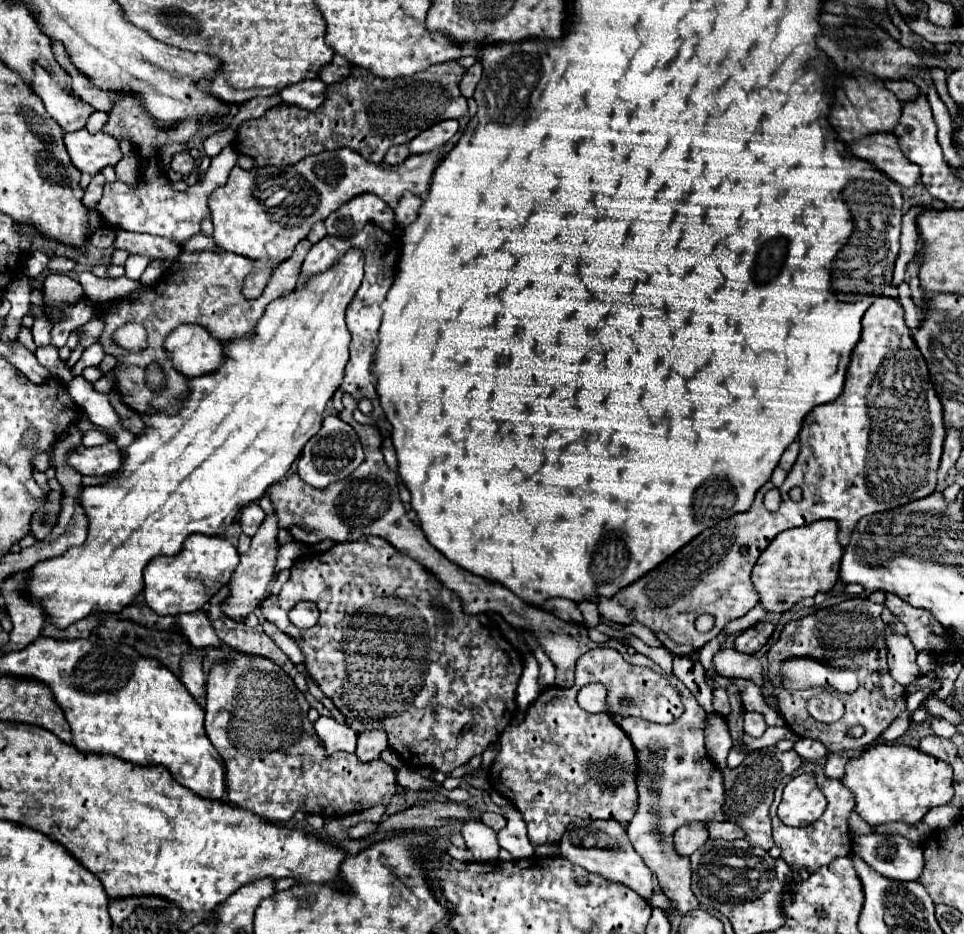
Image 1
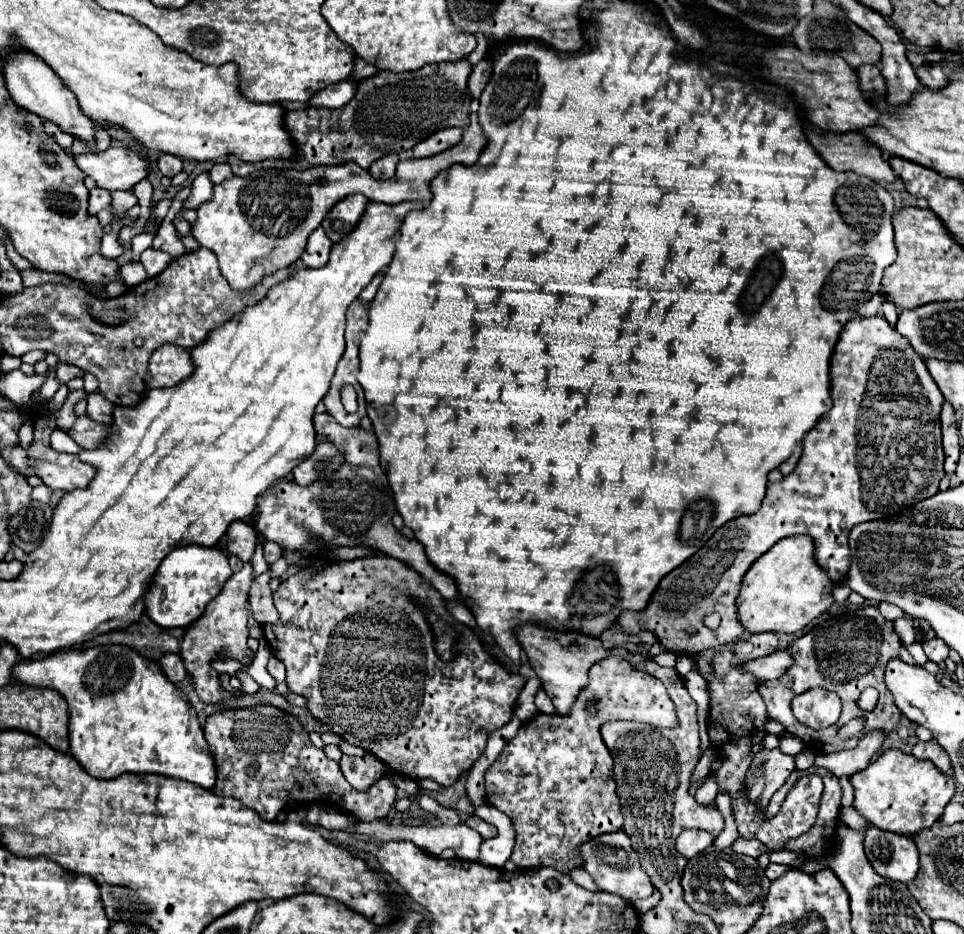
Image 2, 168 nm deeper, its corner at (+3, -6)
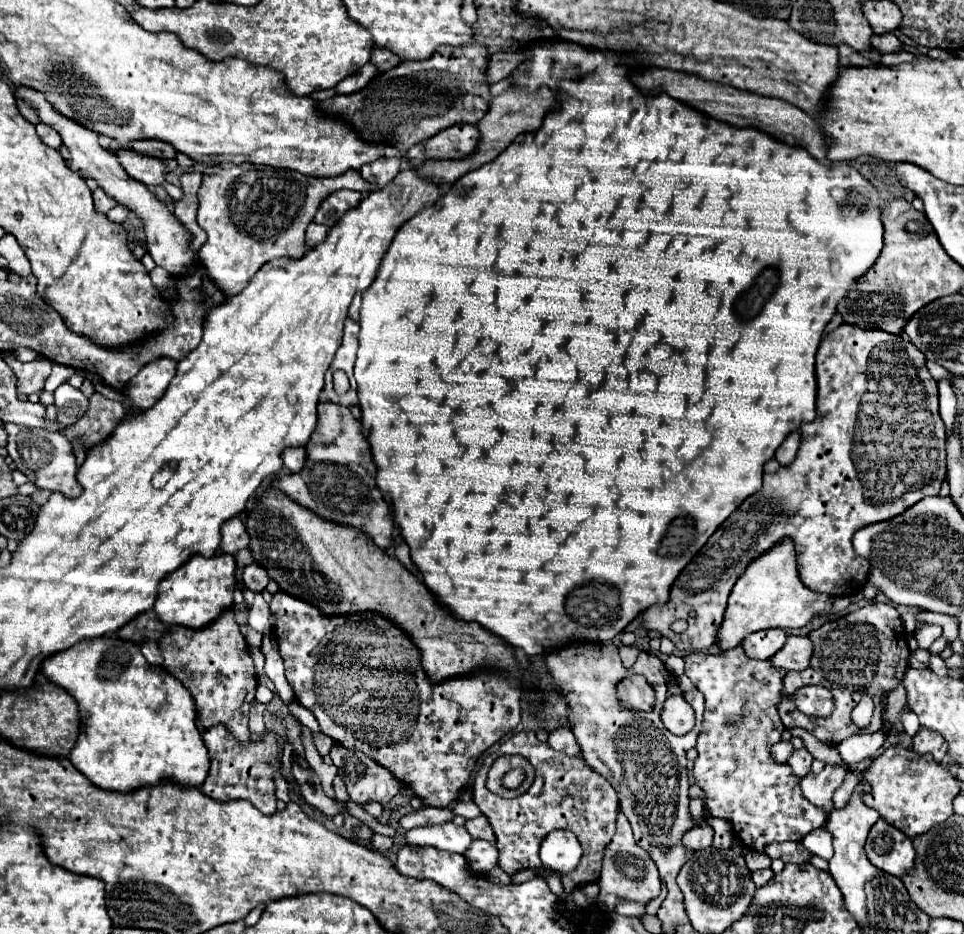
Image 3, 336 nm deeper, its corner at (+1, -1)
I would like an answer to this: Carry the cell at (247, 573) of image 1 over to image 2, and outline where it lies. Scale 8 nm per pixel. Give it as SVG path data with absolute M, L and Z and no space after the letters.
M247 562L237 574L233 574L225 588L221 590L221 594L209 602L205 614L185 630L183 634L183 642L181 642L181 650L179 656L183 658L185 670L191 676L191 684L197 692L197 696L201 698L201 702L205 704L225 704L233 698L243 696L245 692L239 690L235 694L227 692L221 684L219 684L219 672L215 672L209 664L217 662L217 660L237 660L241 664L241 672L245 672L251 666L251 656L247 652L247 638L249 638L249 628L247 628L247 618L249 618L249 608L247 608L247 598L249 598L249 588L253 582L253 568Z

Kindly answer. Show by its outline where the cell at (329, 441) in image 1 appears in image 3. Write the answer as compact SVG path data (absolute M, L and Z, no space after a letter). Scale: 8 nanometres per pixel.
M297 447L297 449L291 449L287 451L287 455L283 455L283 463L285 467L291 471L291 473L299 473L305 465L305 459L307 459L307 451L303 447Z

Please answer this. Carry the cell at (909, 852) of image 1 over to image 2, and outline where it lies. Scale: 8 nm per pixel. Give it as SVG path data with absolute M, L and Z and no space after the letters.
M871 826L865 836L865 854L871 866L889 880L911 882L919 872L919 854L911 836Z

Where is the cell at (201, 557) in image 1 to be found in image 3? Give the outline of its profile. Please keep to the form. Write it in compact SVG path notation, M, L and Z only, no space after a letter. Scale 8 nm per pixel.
M221 553L211 559L193 555L177 571L167 575L157 589L155 611L165 625L183 625L201 629L209 625L223 609L233 605L233 587L235 587L235 557Z

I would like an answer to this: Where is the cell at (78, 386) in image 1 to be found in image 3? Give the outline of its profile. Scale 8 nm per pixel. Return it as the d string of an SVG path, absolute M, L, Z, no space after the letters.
M63 383L57 391L55 391L55 405L57 405L57 421L63 427L69 427L73 423L77 423L85 411L87 411L87 397L71 387L69 383Z

